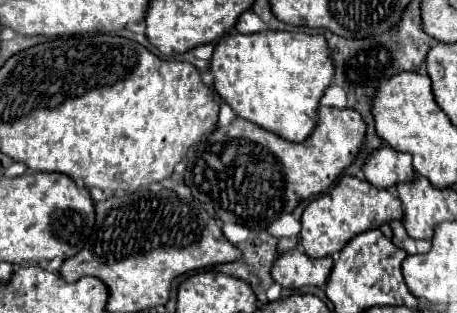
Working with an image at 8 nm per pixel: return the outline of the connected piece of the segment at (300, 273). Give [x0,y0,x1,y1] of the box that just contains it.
[271,249,331,289]

